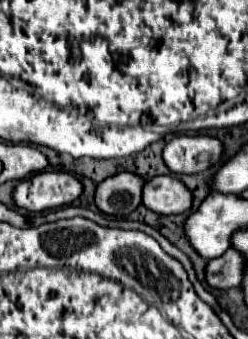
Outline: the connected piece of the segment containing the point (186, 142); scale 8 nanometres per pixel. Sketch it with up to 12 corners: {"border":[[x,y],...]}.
{"border":[[176,136],[164,162],[176,174],[198,174],[218,164],[216,136]]}

